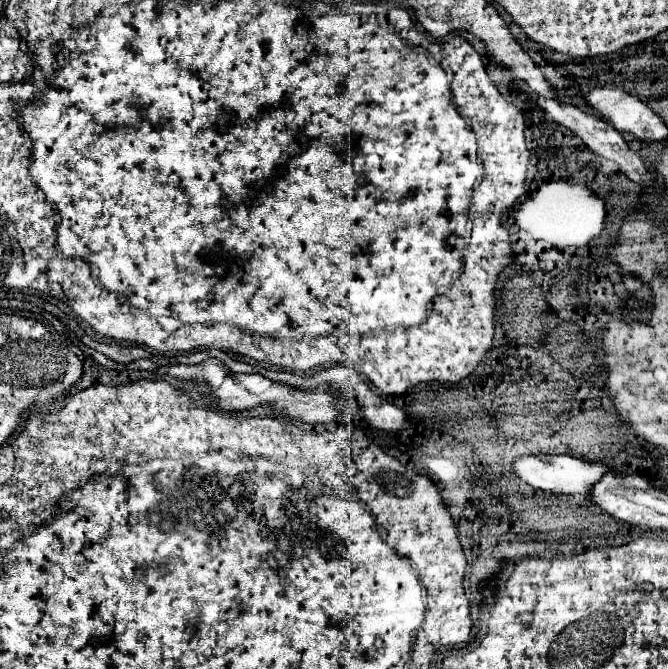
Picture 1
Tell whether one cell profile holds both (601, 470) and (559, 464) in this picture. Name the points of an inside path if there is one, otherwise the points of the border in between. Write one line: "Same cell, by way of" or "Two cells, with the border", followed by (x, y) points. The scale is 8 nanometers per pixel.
Same cell, by way of (580, 473)

